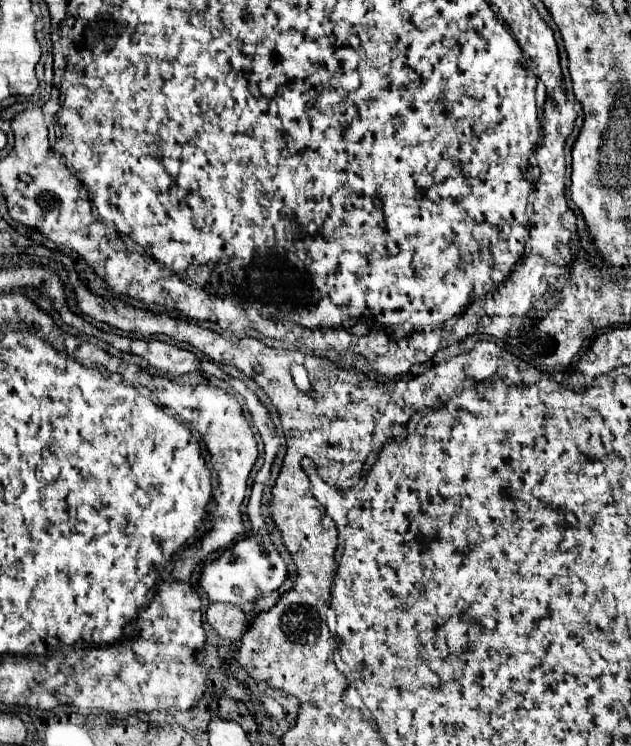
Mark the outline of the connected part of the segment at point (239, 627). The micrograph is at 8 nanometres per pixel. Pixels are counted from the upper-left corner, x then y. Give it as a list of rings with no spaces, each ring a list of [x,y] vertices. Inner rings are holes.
[[[210,603],[208,607],[208,613],[206,613],[206,619],[208,623],[226,639],[240,639],[246,629],[248,629],[248,623],[246,623],[246,617],[244,617],[244,611],[234,607],[234,605],[224,605],[224,603]]]

